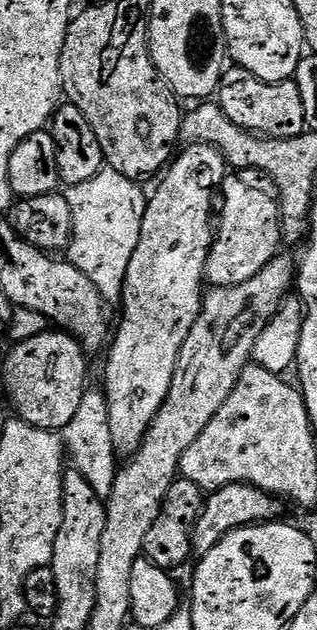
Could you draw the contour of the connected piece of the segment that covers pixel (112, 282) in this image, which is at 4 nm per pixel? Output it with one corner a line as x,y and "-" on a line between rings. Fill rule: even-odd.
107,168
100,170
94,180
86,184
67,187
66,197
72,217
72,238
66,251
67,261
82,272
98,288
109,304
119,303
124,296
126,268
130,268
130,256
138,248
138,236
142,232
142,216
148,207
148,198
139,181
122,176

